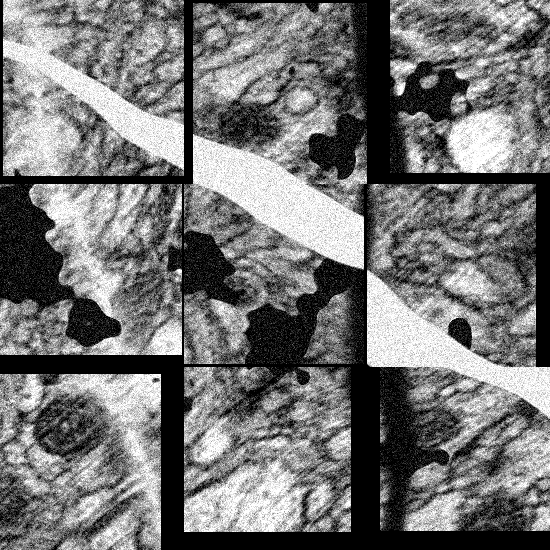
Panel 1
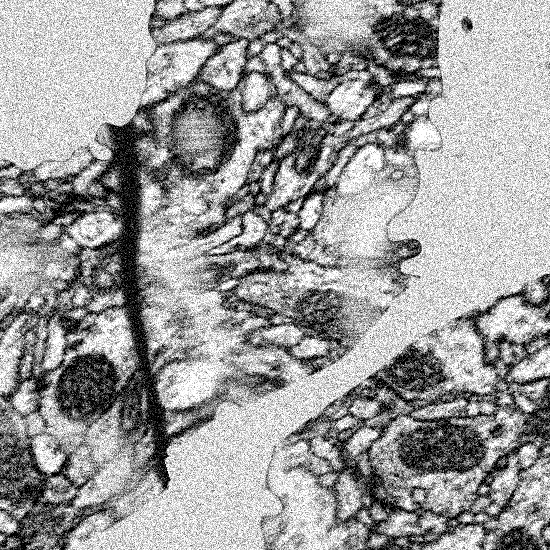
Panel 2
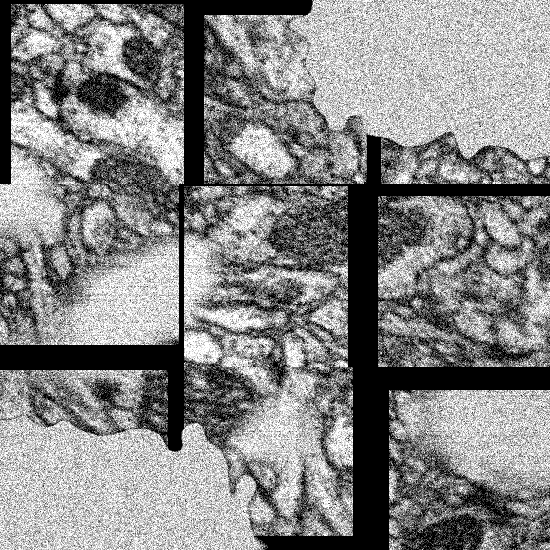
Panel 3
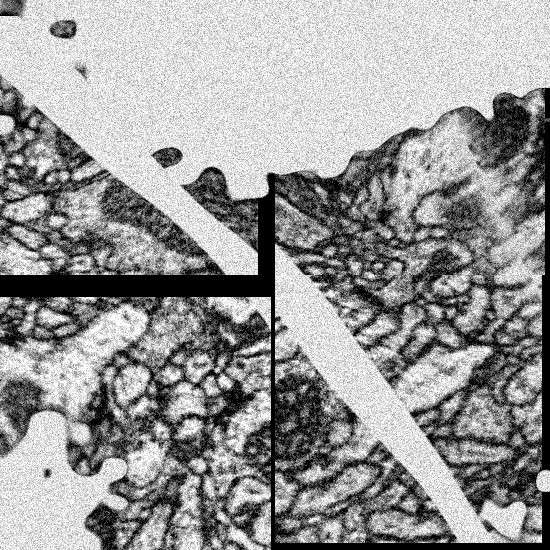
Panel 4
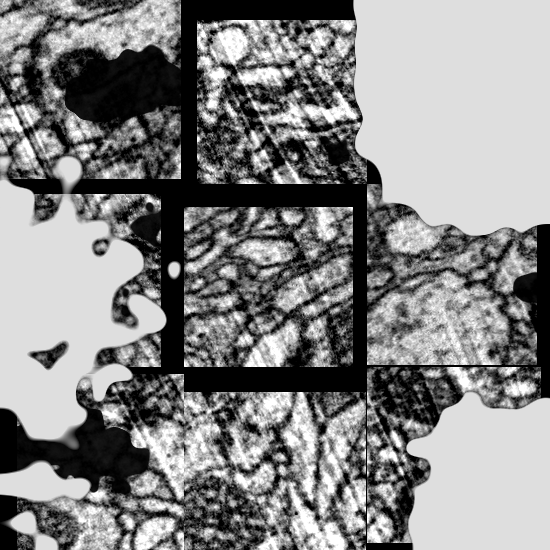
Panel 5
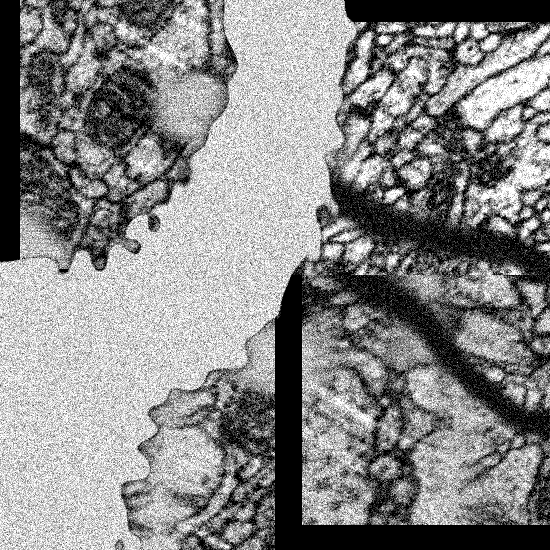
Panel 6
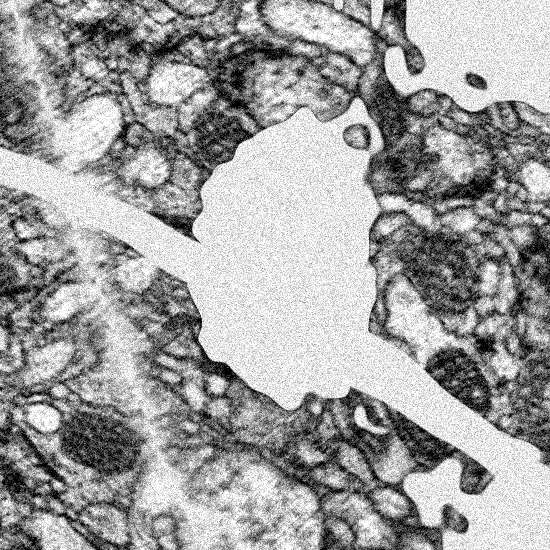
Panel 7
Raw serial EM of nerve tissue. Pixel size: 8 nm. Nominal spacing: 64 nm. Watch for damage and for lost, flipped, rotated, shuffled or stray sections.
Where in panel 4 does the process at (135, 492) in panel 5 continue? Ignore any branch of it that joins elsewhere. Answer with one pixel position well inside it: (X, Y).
(35, 239)

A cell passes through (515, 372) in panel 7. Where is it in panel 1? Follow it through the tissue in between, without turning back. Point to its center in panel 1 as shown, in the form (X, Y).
(31, 392)

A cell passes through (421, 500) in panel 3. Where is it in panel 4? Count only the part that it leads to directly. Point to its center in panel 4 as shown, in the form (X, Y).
(133, 494)

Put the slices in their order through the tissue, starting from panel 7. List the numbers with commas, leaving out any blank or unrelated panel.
7, 6, 1, 2, 4, 5, 3

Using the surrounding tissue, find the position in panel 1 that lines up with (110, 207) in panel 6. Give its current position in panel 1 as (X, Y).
(64, 505)

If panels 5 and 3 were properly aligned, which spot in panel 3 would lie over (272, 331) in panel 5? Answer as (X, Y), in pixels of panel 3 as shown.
(72, 411)

